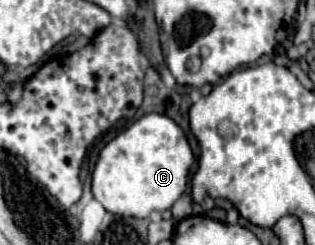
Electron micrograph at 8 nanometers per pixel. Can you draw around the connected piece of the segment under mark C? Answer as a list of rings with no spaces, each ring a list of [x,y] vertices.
[[[147,113],[103,145],[91,173],[91,193],[113,215],[149,217],[151,211],[171,209],[183,195],[191,165],[193,153],[181,127],[167,115]]]

